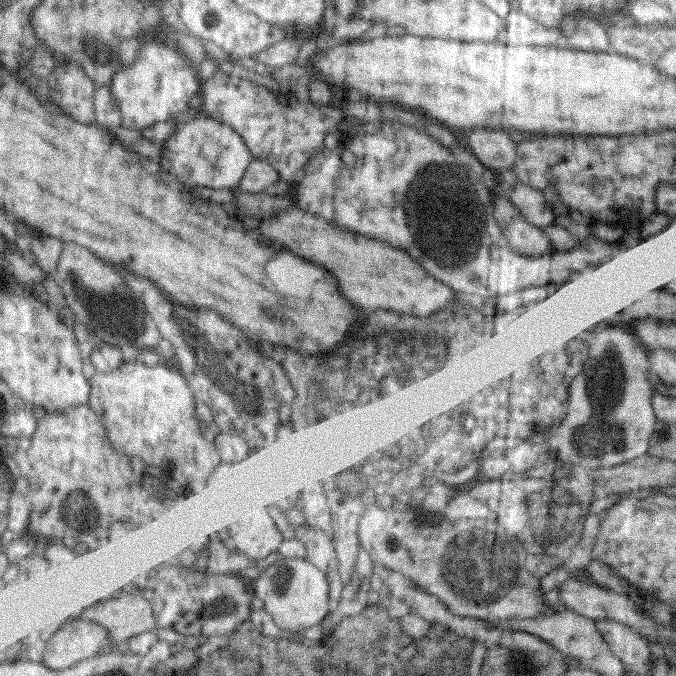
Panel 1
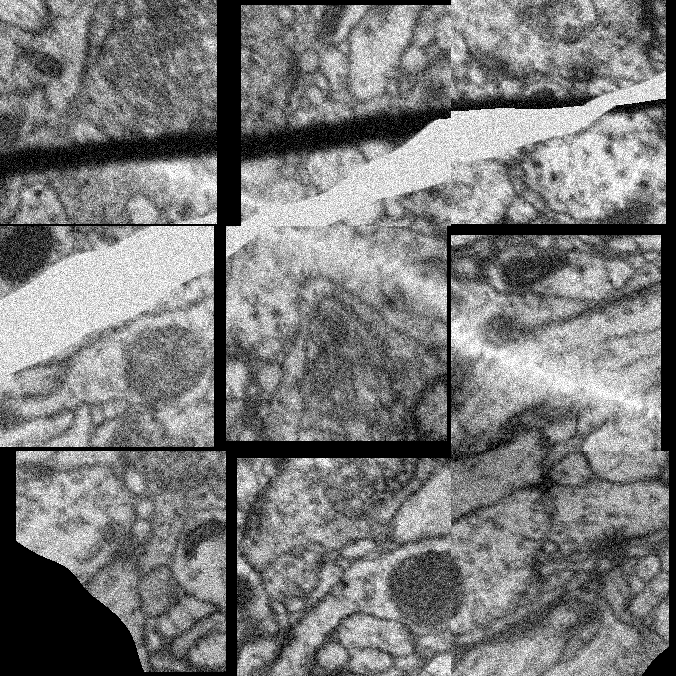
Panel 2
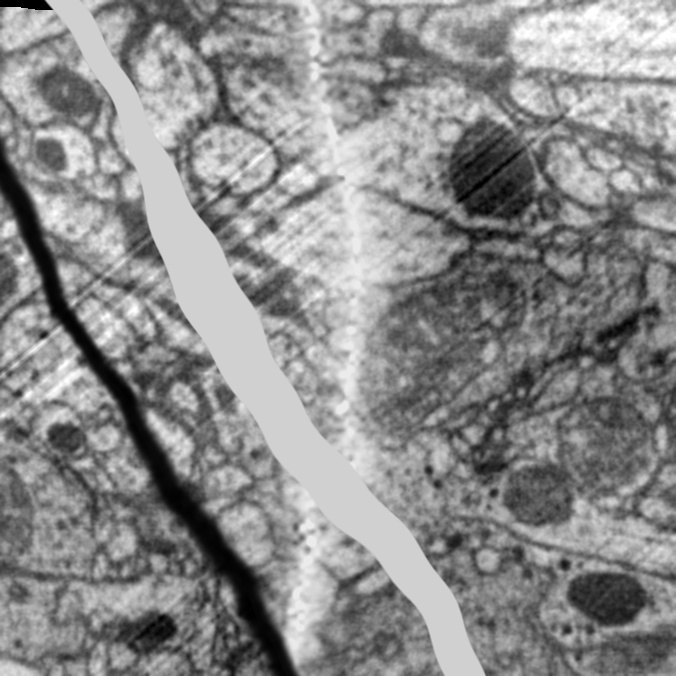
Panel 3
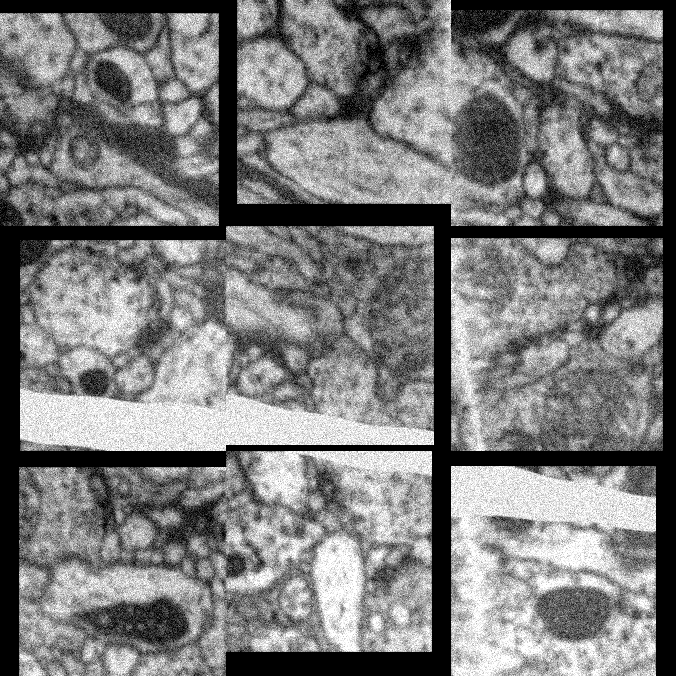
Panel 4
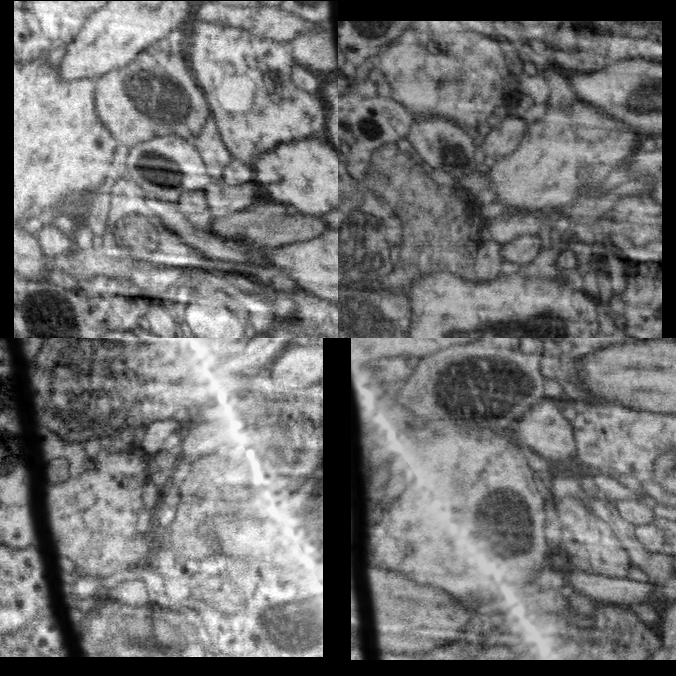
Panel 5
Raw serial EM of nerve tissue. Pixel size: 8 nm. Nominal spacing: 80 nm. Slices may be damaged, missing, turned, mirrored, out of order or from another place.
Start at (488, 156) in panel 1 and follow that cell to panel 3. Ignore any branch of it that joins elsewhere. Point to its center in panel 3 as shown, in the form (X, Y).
(534, 94)

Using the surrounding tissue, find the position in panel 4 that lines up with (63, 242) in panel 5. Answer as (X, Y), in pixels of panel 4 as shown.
(13, 150)

